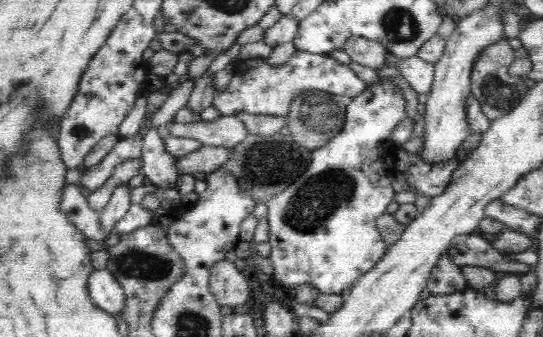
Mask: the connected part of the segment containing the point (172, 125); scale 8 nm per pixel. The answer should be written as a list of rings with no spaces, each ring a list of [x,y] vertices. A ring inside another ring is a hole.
[[[223,116],[208,122],[183,123],[169,121],[157,129],[164,138],[189,138],[200,140],[213,147],[235,147],[246,138],[246,130],[233,116]]]

